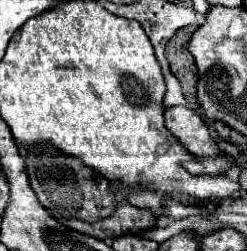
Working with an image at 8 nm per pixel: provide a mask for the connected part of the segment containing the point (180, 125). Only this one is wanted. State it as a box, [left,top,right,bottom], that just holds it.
[165,106,225,158]

